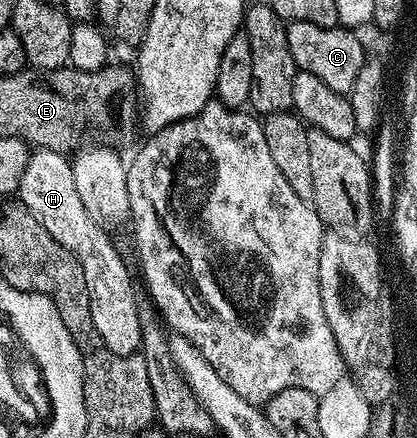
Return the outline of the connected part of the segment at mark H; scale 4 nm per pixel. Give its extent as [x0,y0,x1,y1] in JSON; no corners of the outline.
[17,148,144,356]

